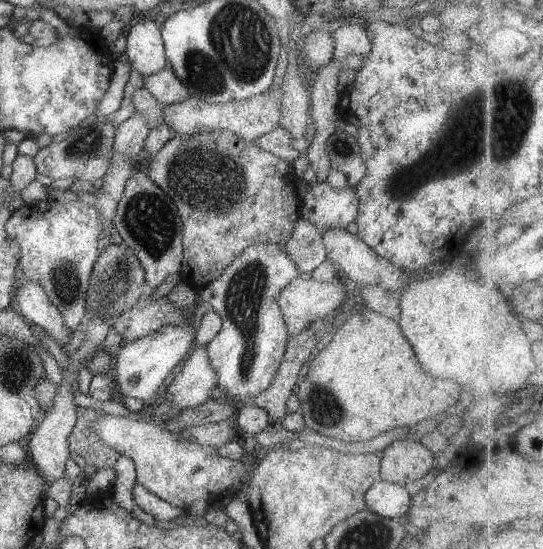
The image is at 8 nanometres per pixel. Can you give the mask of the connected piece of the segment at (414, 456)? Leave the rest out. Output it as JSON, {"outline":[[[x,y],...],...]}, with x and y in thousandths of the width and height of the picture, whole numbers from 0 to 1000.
{"outline":[[[761,796],[726,801],[711,812],[700,838],[700,871],[755,887],[797,852],[801,831]]]}

